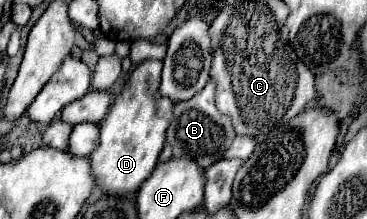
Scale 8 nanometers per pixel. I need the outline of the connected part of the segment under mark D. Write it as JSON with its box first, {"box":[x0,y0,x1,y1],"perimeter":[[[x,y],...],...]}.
{"box":[92,59,174,195],"perimeter":[[[162,59],[142,61],[126,81],[122,93],[100,125],[100,145],[92,151],[92,175],[110,195],[134,193],[148,179],[164,147],[164,133],[172,121],[174,103],[158,93]]]}

